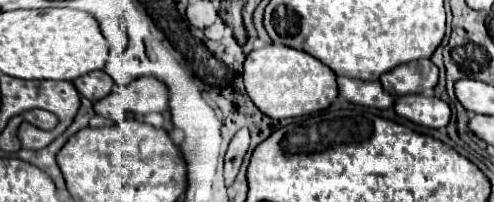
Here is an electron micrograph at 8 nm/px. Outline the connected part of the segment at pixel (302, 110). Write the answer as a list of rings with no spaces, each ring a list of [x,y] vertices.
[[[267,45],[251,51],[243,65],[243,83],[255,107],[271,119],[311,115],[329,107],[337,97],[335,73],[329,67],[321,65],[315,57],[309,57],[305,51],[283,45]]]

